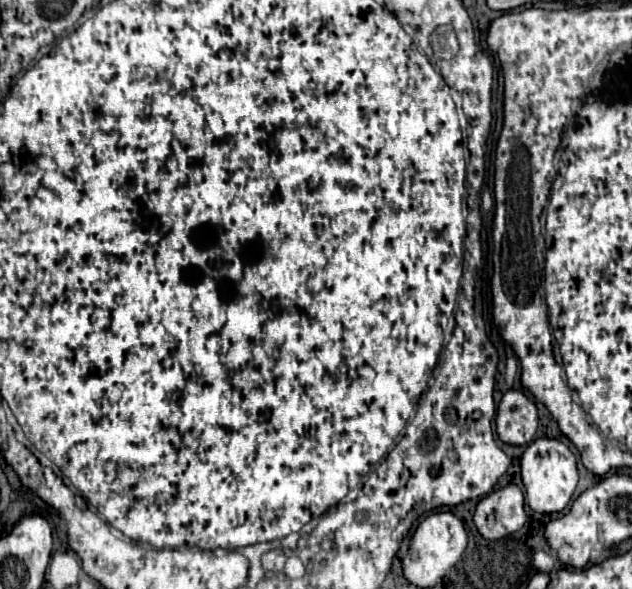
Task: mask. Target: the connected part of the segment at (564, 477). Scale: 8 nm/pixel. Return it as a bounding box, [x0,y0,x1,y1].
[521,437,579,513]

